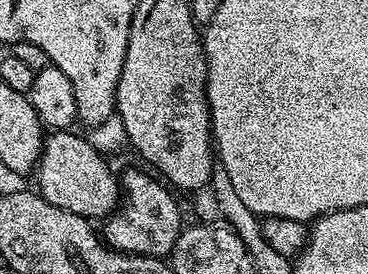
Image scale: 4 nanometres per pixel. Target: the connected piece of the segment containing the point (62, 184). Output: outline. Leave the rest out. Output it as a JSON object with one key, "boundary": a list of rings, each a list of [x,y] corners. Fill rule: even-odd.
{"boundary":[[[54,132],[45,139],[36,163],[37,193],[48,204],[78,213],[89,220],[105,219],[115,213],[120,202],[120,182],[105,162],[103,151],[98,150],[85,137],[77,138],[74,132]]]}

